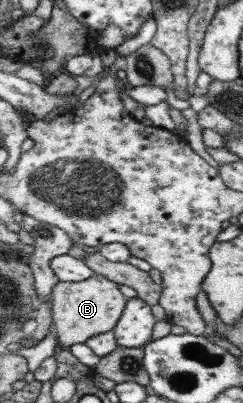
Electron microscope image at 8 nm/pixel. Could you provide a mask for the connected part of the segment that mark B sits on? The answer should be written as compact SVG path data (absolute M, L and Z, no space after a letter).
M90 276L82 281L56 282L52 287L52 307L50 330L56 336L59 347L69 347L111 329L119 321L127 299L120 293L115 281L103 276Z

